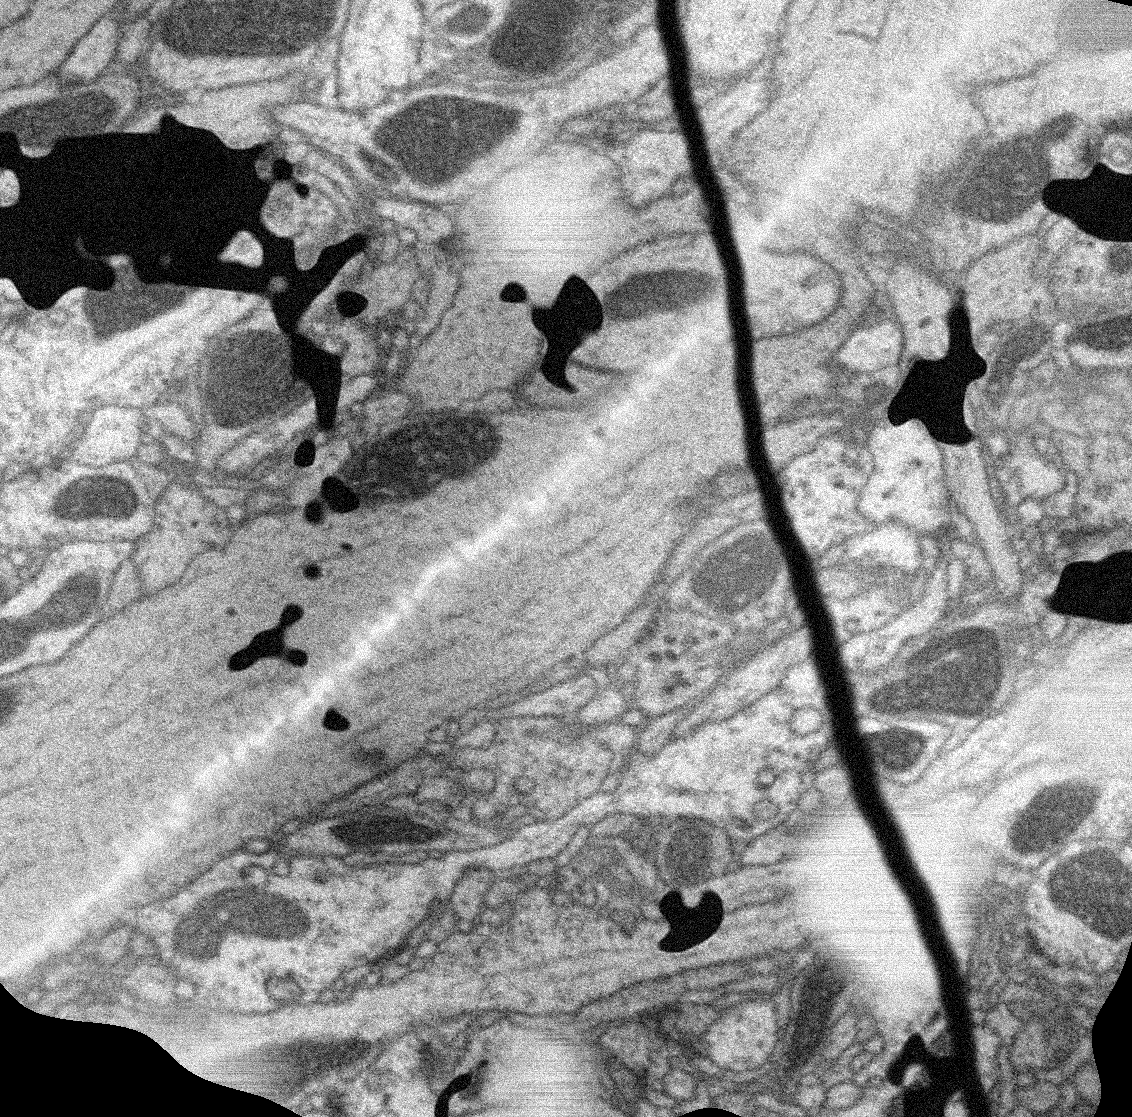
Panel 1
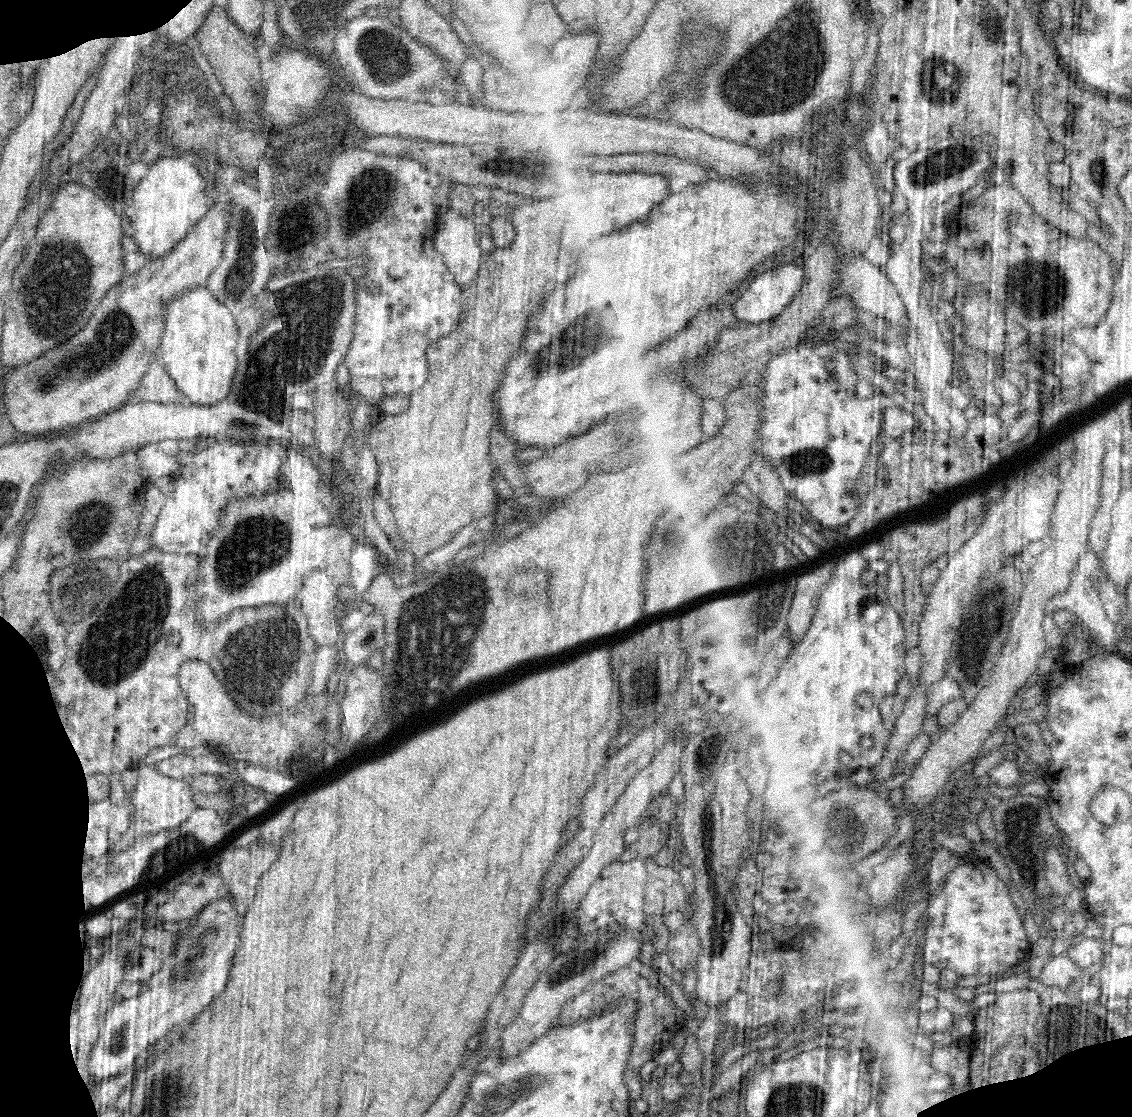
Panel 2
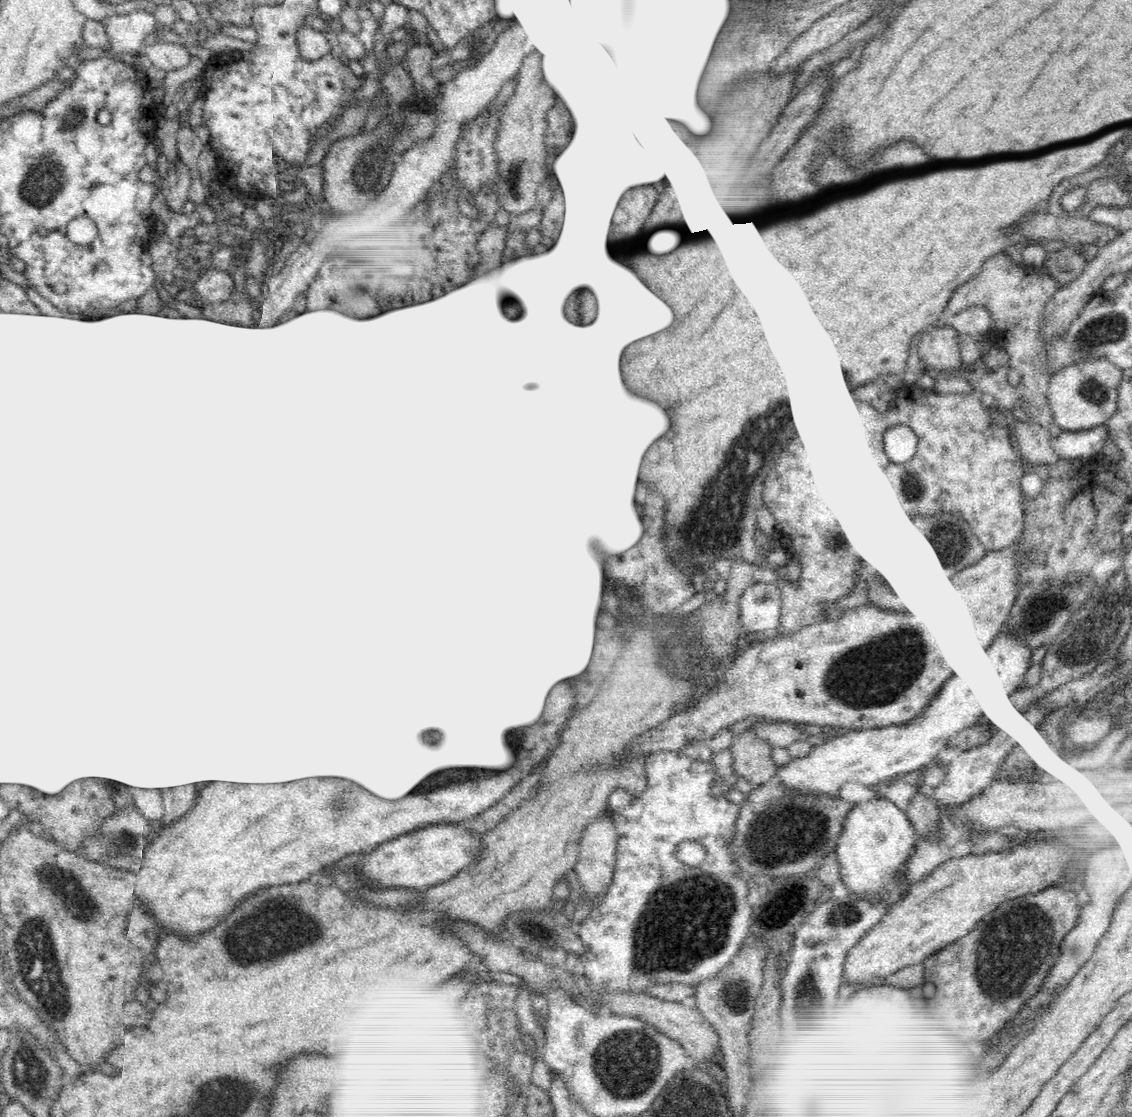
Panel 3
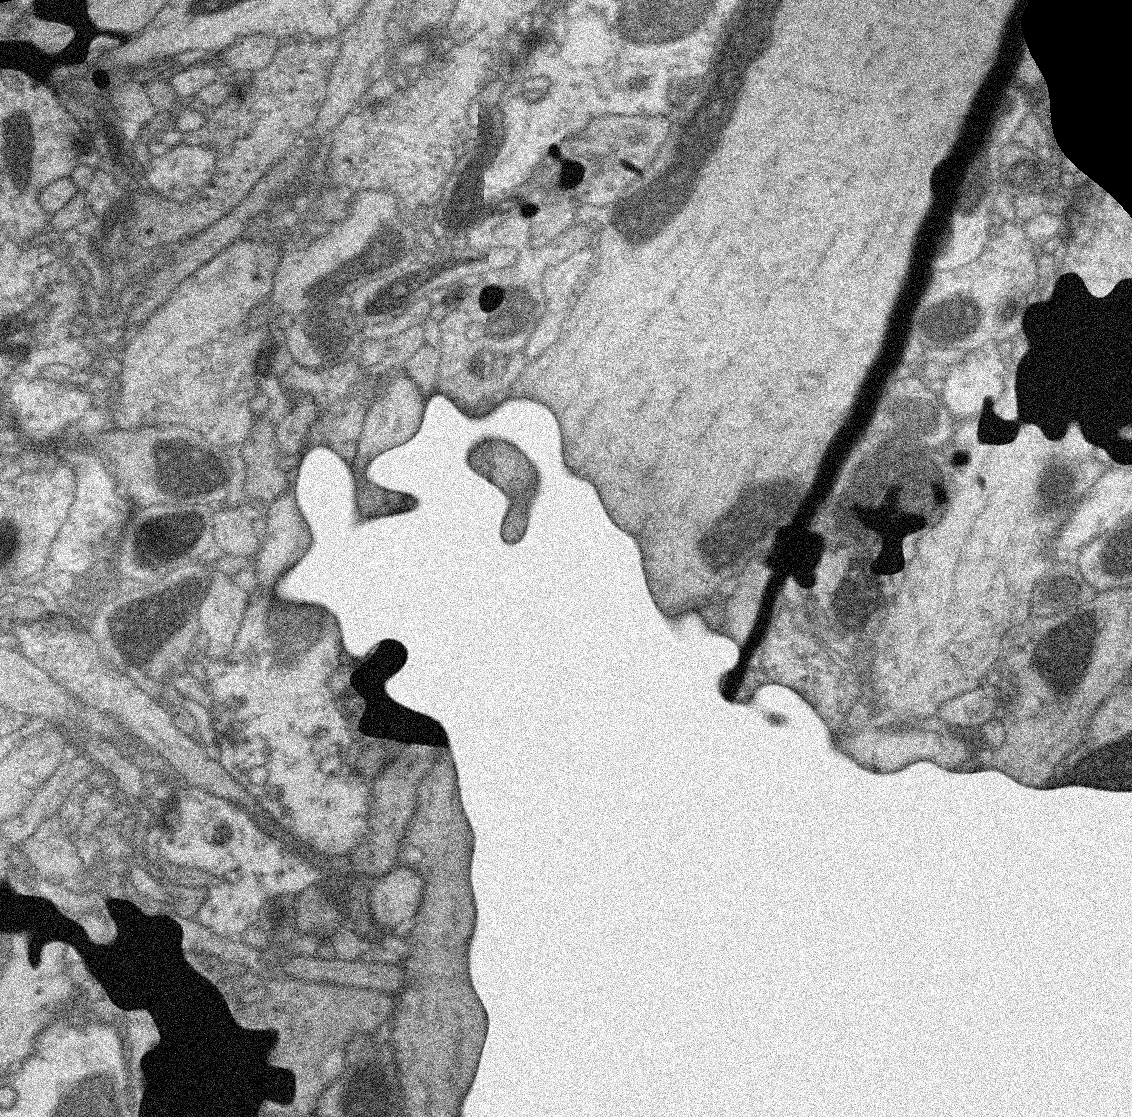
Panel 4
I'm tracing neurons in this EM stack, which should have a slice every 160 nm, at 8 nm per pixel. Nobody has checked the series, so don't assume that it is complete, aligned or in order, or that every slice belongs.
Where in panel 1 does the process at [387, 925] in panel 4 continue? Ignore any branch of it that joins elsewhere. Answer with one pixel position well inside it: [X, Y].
[877, 344]

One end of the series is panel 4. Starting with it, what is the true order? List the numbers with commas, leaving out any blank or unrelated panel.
4, 1, 2, 3

